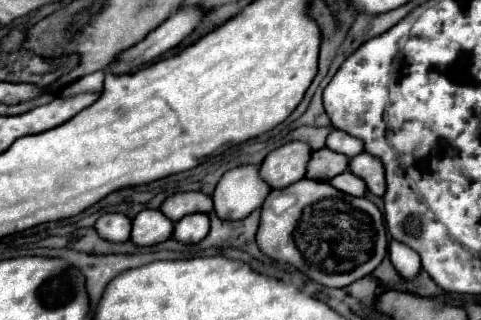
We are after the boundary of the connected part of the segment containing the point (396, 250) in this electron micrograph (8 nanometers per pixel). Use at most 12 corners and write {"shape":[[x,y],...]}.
{"shape":[[392,240],[388,254],[406,280],[420,272],[420,254]]}

